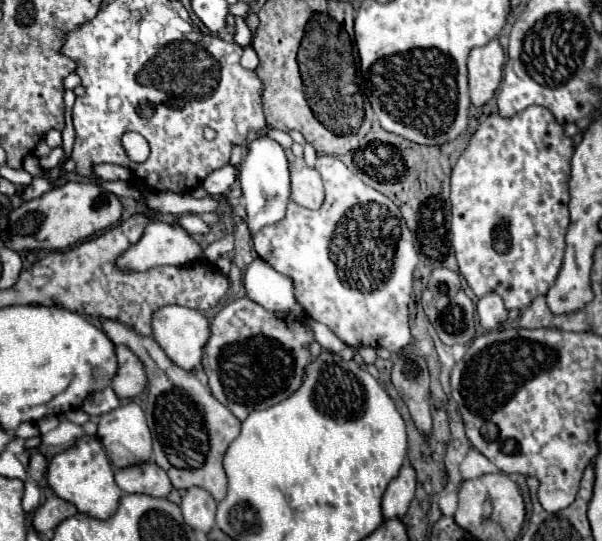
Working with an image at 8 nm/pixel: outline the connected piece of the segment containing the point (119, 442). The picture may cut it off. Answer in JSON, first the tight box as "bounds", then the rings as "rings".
{"bounds":[97,402,151,468],"rings":[[[135,402],[123,404],[107,414],[101,414],[99,424],[97,424],[97,438],[103,444],[111,464],[117,468],[147,462],[151,458],[151,434],[145,422],[145,414]]]}

